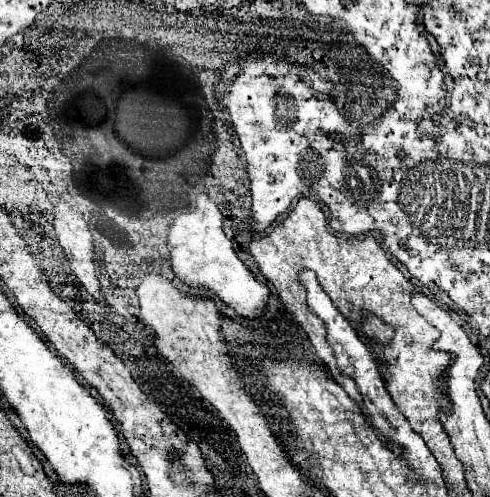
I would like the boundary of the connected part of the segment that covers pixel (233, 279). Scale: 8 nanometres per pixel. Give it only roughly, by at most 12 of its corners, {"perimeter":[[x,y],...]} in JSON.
{"perimeter":[[219,207],[175,217],[167,247],[183,283],[261,317],[269,287],[237,257]]}

